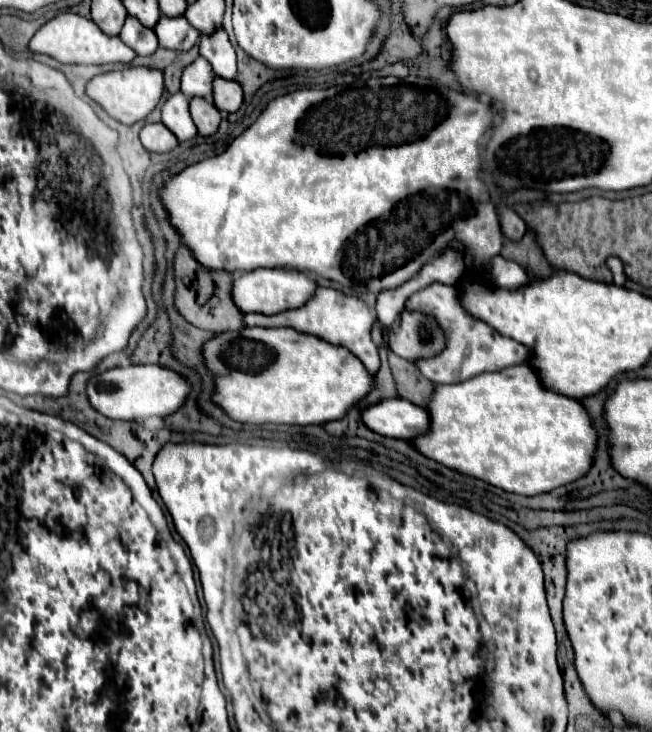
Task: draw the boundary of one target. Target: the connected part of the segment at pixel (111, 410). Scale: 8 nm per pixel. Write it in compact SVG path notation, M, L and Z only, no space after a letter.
M129 365L93 375L87 387L91 405L111 419L133 421L137 417L167 417L179 411L191 393L191 383L165 365Z

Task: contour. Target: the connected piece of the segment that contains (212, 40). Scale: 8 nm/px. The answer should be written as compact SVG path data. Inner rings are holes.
M223 29L215 31L213 35L201 35L199 41L199 53L205 57L213 73L223 79L233 79L237 73L237 63L235 63L235 49L227 39L227 33Z

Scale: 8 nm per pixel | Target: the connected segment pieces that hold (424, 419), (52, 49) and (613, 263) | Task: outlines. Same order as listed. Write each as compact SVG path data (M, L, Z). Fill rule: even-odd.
M385 399L373 407L367 407L363 411L363 423L373 429L379 435L387 435L387 437L395 437L395 439L407 439L411 441L413 435L423 435L427 433L429 425L431 425L431 417L427 413L425 407L413 405L407 399Z
M59 13L47 21L29 41L29 49L35 53L51 55L61 63L83 63L83 65L103 65L103 63L129 63L137 53L125 45L119 37L107 37L93 19L81 17L77 13Z
M609 257L607 259L607 267L611 269L613 283L615 285L624 285L627 281L627 276L624 272L623 261L619 257Z

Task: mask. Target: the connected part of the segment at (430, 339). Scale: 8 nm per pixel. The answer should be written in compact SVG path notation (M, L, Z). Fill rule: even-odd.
M401 311L389 331L389 347L407 361L433 357L443 349L443 333L431 317Z

